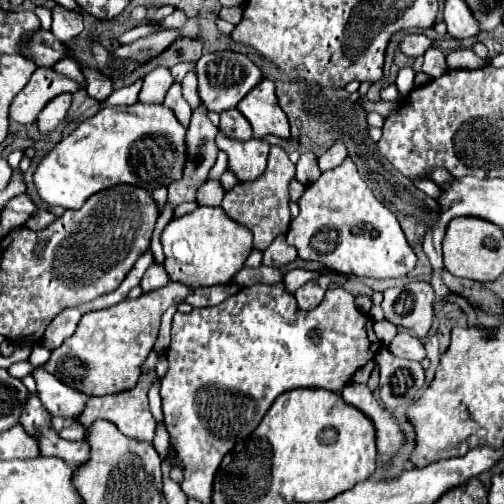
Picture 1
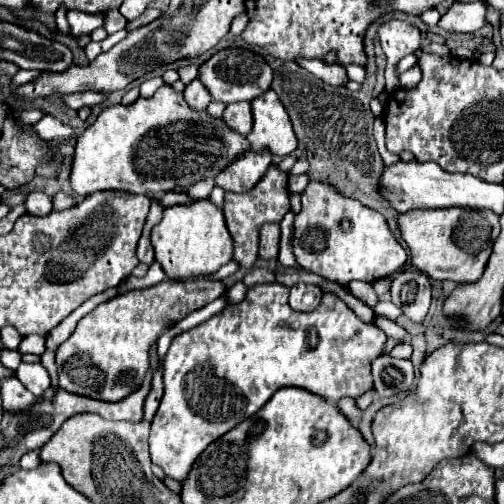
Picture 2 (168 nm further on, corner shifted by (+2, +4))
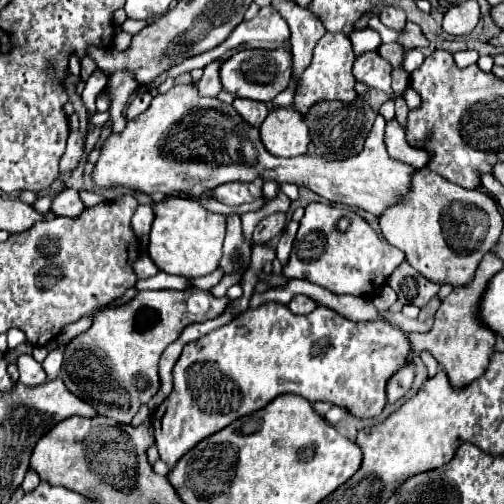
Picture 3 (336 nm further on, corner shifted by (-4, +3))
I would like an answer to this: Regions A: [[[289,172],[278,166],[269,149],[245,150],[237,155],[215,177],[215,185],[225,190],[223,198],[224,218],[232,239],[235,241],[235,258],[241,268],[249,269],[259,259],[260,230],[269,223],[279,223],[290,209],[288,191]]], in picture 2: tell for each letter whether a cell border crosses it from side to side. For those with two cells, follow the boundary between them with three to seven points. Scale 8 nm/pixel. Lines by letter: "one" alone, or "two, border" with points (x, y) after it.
A: two, border (274, 161), (264, 170), (260, 179), (251, 187), (241, 192), (225, 191)

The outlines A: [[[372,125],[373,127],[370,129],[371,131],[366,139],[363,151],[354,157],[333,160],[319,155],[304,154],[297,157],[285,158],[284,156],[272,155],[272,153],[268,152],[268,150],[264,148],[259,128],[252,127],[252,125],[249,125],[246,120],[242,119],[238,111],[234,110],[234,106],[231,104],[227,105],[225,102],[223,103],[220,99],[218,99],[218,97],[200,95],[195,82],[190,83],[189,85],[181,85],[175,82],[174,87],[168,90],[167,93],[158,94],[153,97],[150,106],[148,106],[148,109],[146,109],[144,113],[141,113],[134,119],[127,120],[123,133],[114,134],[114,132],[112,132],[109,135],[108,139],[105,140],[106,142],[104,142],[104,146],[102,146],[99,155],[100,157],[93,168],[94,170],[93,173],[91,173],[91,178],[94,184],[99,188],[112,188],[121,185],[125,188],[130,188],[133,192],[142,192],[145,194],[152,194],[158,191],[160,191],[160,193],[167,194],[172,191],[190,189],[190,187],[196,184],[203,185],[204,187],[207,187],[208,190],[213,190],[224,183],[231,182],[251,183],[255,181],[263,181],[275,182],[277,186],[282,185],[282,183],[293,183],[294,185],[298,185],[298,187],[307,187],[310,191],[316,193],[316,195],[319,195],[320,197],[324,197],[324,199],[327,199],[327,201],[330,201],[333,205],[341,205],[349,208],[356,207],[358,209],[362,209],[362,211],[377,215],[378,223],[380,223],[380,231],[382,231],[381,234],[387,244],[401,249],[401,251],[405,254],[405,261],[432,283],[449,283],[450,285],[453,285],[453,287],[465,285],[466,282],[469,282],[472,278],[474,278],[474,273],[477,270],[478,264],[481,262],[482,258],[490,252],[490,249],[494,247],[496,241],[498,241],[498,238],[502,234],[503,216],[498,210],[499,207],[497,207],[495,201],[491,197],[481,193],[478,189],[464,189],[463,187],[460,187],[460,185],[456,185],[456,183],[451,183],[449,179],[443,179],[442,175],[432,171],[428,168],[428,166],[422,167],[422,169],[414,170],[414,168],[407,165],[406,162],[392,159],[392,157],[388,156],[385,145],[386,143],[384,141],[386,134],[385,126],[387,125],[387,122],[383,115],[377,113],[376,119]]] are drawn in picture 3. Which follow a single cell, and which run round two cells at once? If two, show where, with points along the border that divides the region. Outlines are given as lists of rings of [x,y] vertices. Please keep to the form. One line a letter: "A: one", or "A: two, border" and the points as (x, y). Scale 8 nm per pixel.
A: two, border (414, 170), (409, 181), (409, 188), (378, 216)

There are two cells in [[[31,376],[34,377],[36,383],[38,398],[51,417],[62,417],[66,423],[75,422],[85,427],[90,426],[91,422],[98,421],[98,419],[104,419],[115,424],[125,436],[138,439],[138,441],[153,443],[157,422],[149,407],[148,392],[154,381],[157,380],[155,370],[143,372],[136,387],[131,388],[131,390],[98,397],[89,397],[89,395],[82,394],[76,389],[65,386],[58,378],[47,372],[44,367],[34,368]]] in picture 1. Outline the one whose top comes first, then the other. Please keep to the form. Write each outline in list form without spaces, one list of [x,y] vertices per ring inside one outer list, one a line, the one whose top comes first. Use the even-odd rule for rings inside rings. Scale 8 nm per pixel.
[[[44,367],[34,368],[31,376],[36,383],[38,398],[51,417],[62,417],[68,423],[73,422],[78,414],[83,413],[86,402],[89,401],[89,395],[65,386]]]
[[[148,370],[148,372],[143,372],[143,374],[140,375],[136,387],[131,388],[131,390],[108,394],[106,396],[89,397],[89,401],[86,402],[85,409],[83,409],[83,413],[78,414],[78,416],[73,419],[73,422],[87,427],[90,426],[91,422],[104,419],[107,420],[107,422],[115,424],[118,430],[123,432],[125,436],[138,439],[138,441],[153,443],[157,422],[149,407],[148,392],[156,380],[157,376],[155,370]]]

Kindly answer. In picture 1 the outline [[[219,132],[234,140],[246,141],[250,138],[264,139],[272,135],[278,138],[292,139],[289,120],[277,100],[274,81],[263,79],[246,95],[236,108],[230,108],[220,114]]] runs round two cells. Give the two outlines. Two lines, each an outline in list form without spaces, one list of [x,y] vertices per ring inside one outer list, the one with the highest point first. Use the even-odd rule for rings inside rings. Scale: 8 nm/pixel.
[[[263,79],[258,86],[255,86],[253,90],[239,102],[237,108],[246,116],[250,125],[252,125],[254,138],[264,139],[265,136],[272,135],[278,138],[292,139],[289,120],[284,110],[280,107],[280,103],[275,94],[274,81]]]
[[[230,108],[220,114],[219,132],[234,140],[246,141],[253,138],[252,125],[238,108]]]

